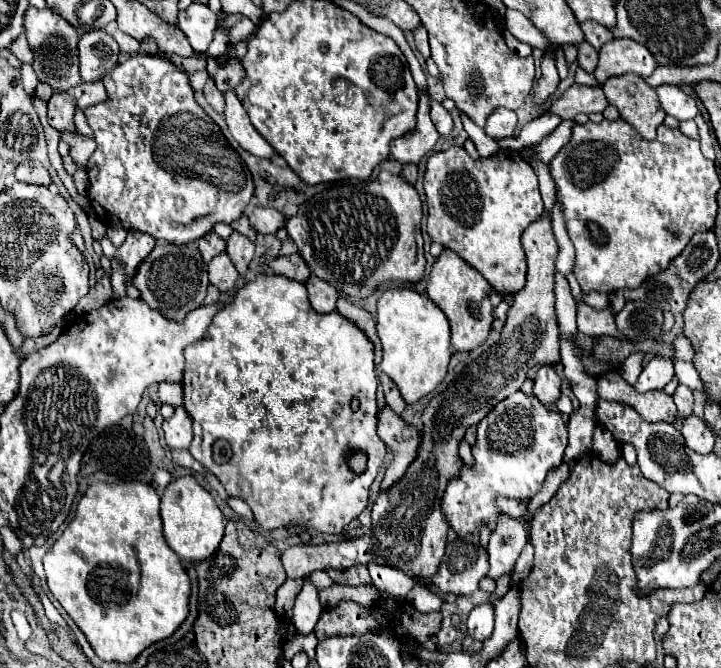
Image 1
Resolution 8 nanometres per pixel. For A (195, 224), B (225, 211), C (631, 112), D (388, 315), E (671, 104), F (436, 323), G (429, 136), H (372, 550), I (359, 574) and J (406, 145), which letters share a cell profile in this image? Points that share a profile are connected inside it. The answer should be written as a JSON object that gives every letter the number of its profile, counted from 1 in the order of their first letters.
{"A":1,"B":1,"C":2,"D":3,"E":4,"F":3,"G":5,"H":6,"I":7,"J":5}

